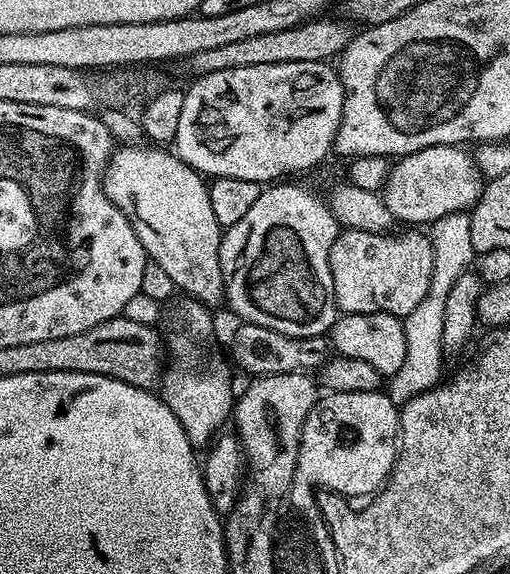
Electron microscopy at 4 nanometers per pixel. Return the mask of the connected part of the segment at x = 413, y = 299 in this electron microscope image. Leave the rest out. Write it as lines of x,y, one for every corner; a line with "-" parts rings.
344,228
336,235
330,248
330,276
334,280
336,308
340,314
386,312
403,316
422,304
422,296
426,296
430,288
430,276
434,272
434,248
427,233
419,234
416,228
409,230
412,230
409,234
379,234

